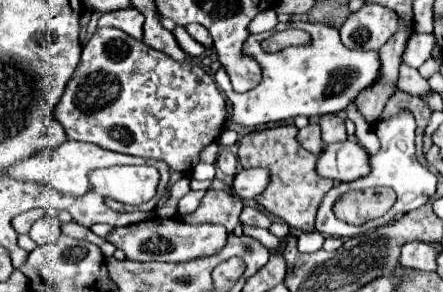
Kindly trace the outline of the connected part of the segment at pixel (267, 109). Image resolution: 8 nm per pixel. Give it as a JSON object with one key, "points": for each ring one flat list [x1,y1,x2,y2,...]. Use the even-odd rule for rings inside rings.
{"points":[[308,21,278,23,272,31,250,35,248,43,244,43,244,53,256,57,262,67,262,83,258,87,254,87,248,93,236,93,232,89,228,73,222,69,218,69,216,73,218,87,226,93,226,97,232,103,232,111,228,119,234,125,242,125,242,127,258,127,266,123,288,121,298,115,320,117,326,113,344,111,346,105,358,95,358,91,376,83,380,73,380,59,376,51,346,49,340,41,338,29,324,23,308,23],[290,27,310,33,312,43,300,47,288,47,278,53,266,53,262,49,264,39,268,39,276,31,284,31]]}

